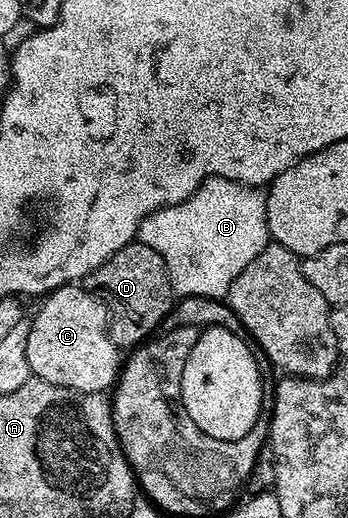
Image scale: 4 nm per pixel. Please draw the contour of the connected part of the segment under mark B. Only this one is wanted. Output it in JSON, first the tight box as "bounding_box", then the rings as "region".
{"bounding_box":[138,177,270,298],"region":[[[207,177],[181,205],[156,209],[140,221],[138,239],[146,247],[154,247],[168,268],[172,292],[177,298],[206,296],[227,298],[230,287],[242,271],[270,243],[268,231],[268,195],[263,188],[244,185],[225,177]]]}

